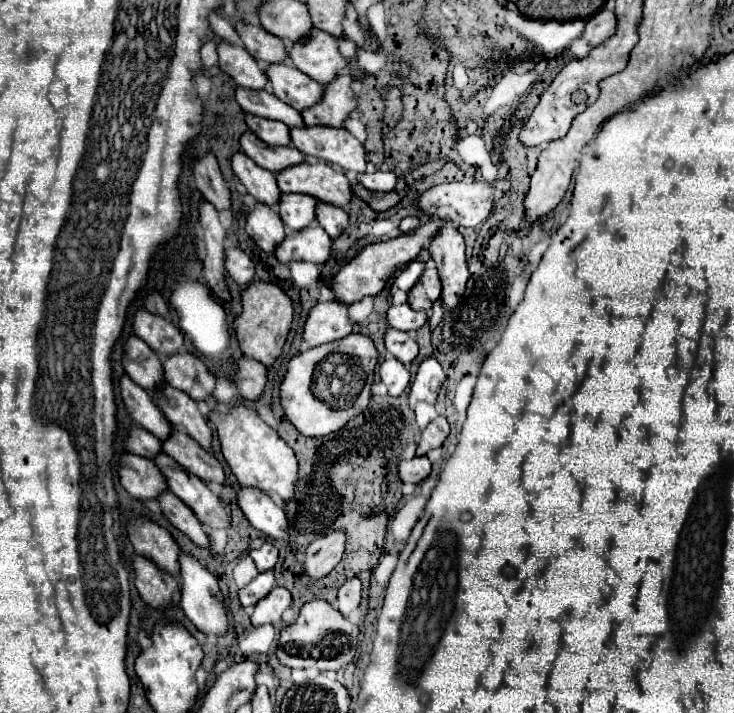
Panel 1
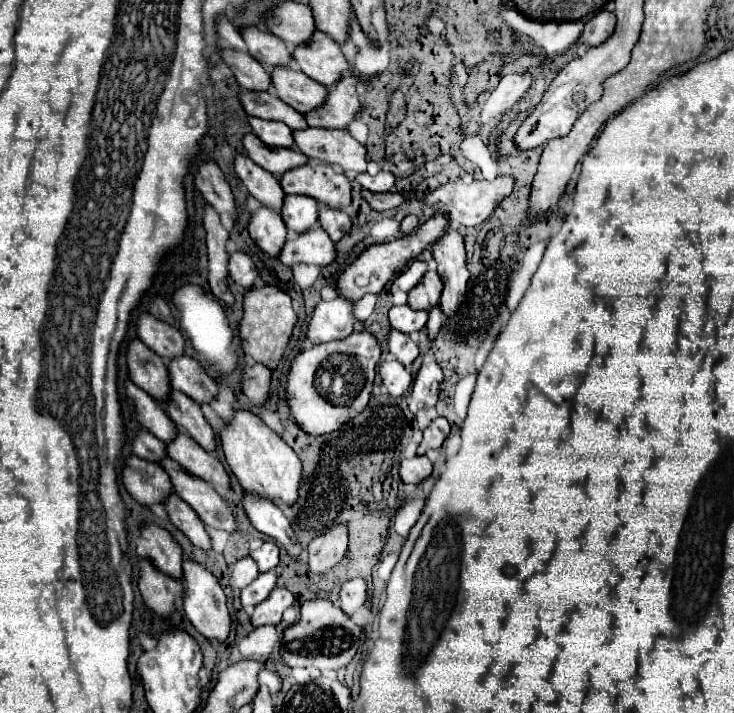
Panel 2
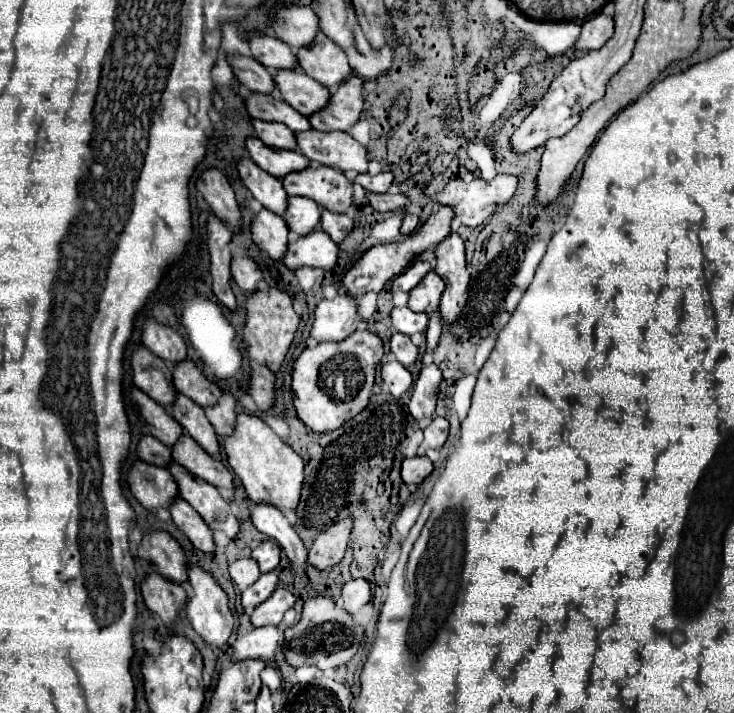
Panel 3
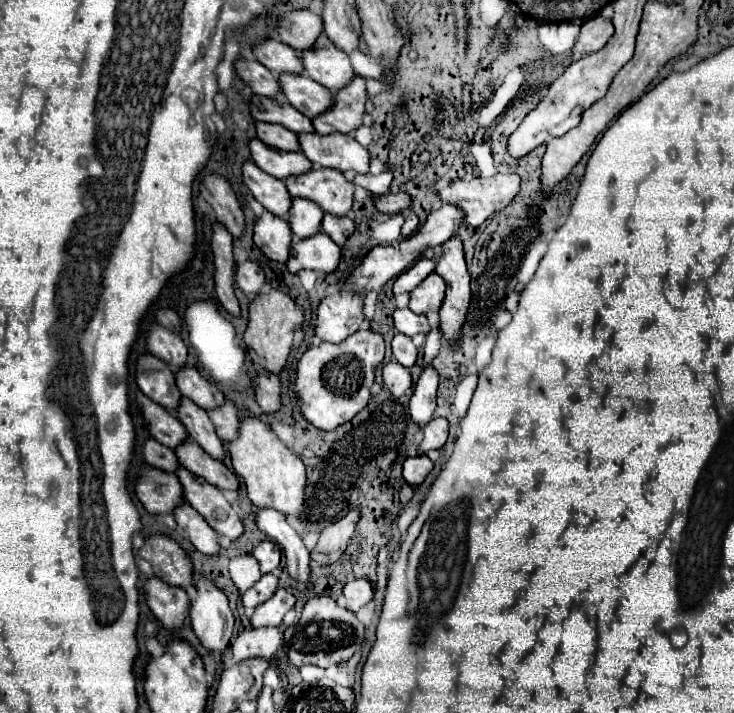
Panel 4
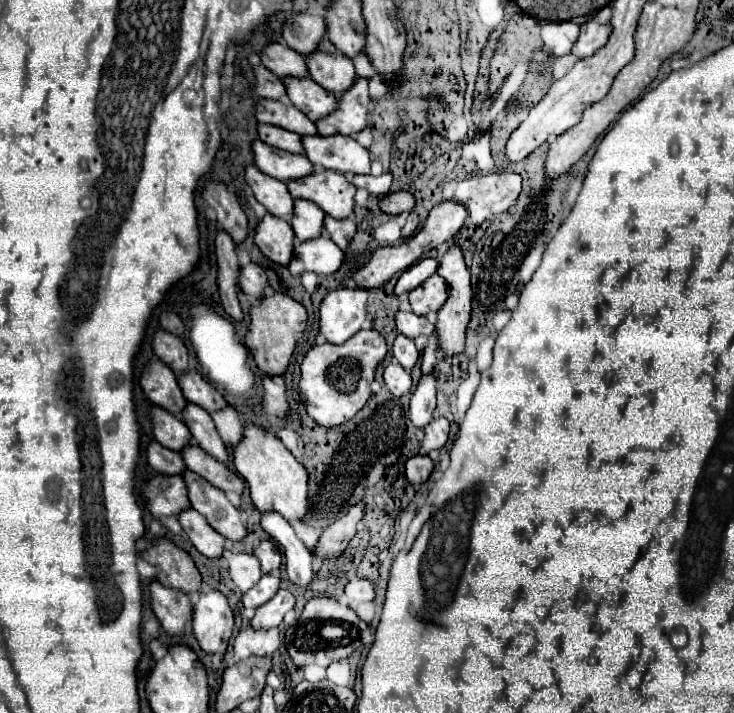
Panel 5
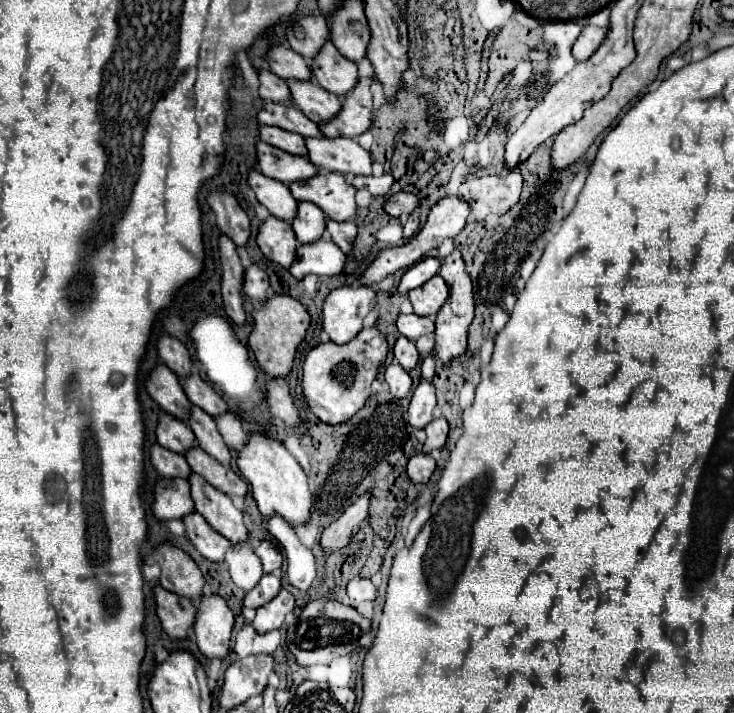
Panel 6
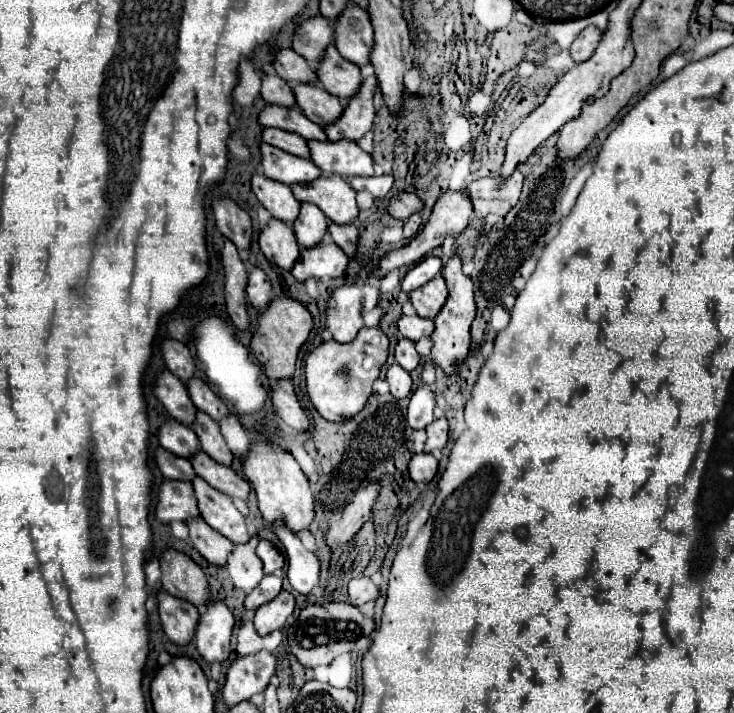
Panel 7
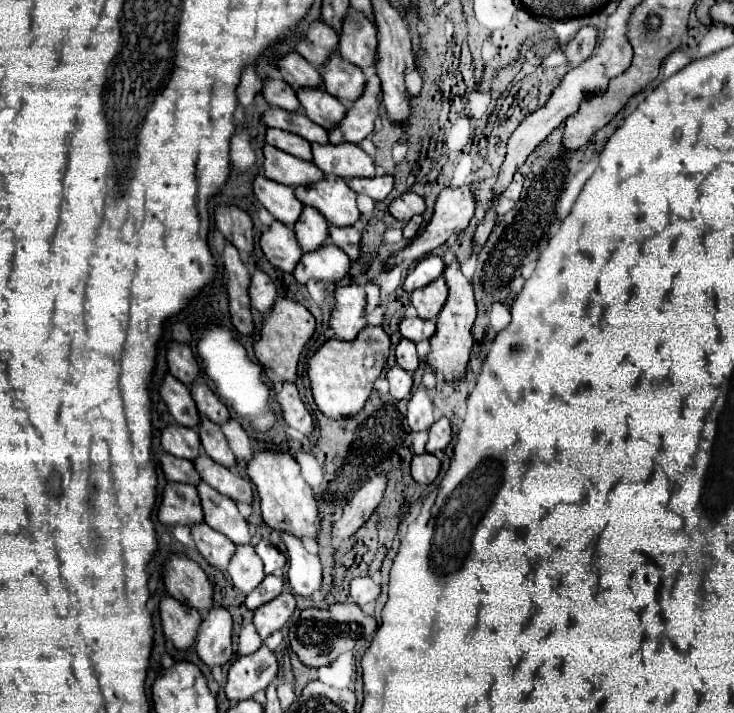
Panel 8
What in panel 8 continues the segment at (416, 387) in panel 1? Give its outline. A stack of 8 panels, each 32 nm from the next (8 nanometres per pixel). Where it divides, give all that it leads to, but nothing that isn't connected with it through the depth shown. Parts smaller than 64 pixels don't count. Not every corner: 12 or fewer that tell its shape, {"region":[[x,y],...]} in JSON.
{"region":[[428,388],[412,394],[406,414],[408,426],[416,432],[434,422],[434,402]]}

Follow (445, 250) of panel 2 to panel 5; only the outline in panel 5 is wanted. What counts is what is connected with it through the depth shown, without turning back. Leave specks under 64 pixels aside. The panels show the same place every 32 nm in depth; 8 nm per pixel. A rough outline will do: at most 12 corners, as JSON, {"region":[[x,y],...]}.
{"region":[[452,242],[438,264],[448,298],[436,334],[444,354],[464,348],[470,320],[470,272]]}

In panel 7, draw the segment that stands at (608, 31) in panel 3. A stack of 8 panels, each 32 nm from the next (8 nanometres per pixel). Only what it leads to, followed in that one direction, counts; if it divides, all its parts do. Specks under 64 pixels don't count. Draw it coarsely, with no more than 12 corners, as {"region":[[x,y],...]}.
{"region":[[588,26],[570,46],[574,62],[584,62],[592,56],[602,30]]}

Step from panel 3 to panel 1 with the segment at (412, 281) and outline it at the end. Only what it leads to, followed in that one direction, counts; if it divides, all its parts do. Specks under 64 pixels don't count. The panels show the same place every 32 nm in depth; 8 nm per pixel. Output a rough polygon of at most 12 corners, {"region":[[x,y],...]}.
{"region":[[410,262],[392,288],[410,290],[424,272],[422,262]]}

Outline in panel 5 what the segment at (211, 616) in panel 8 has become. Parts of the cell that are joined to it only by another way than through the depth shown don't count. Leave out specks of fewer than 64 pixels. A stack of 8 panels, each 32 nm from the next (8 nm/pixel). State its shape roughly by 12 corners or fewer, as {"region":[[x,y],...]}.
{"region":[[200,590],[192,628],[206,654],[224,654],[234,614],[218,590]]}

